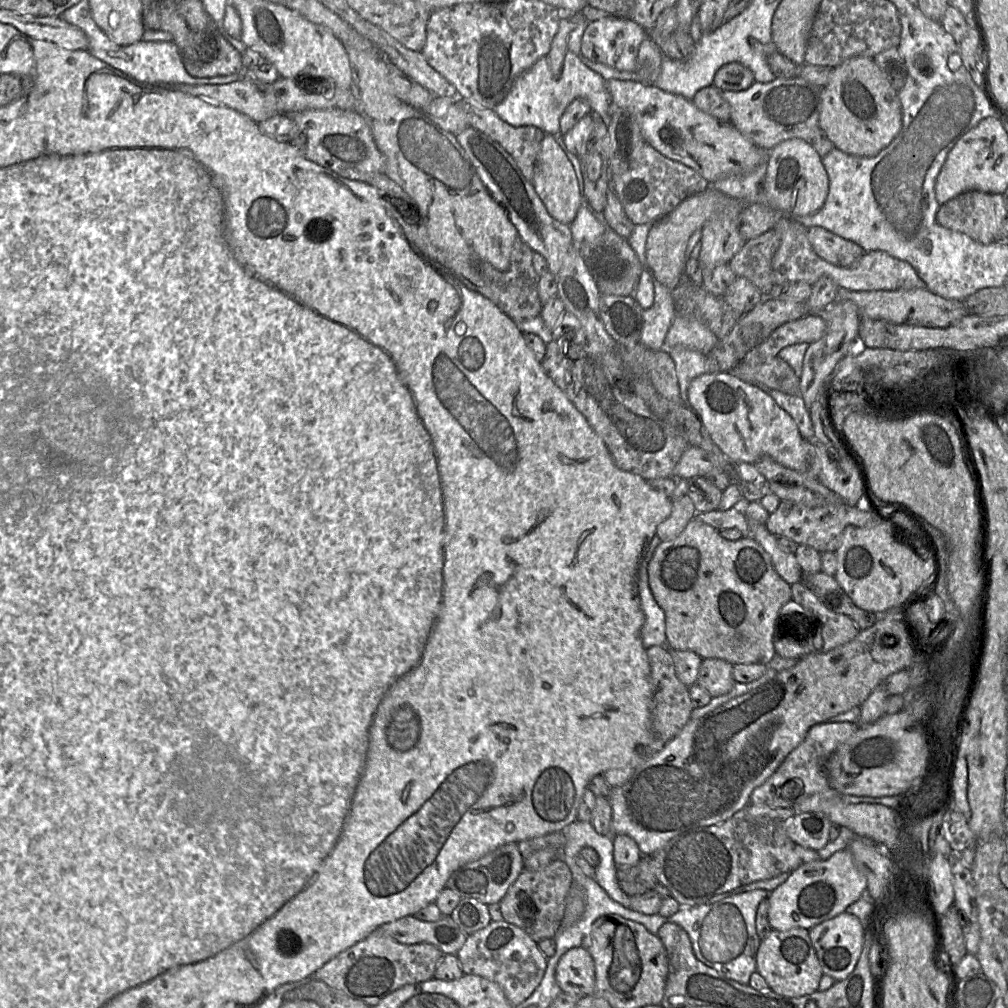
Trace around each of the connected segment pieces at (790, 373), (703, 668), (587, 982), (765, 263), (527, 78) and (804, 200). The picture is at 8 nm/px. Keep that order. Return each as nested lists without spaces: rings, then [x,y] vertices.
[[[778,356],[759,365],[746,365],[740,362],[732,370],[721,372],[729,372],[745,382],[764,385],[788,395],[800,395],[800,377]]]
[[[702,659],[697,682],[711,697],[727,694],[733,687],[733,665],[723,659]]]
[[[584,947],[572,948],[559,960],[555,980],[562,992],[578,997],[595,992],[595,965]]]
[[[771,230],[746,241],[741,250],[729,261],[731,269],[753,282],[764,297],[769,297],[773,288],[772,259],[779,248],[780,238]]]
[[[567,51],[559,76],[551,72],[546,57],[540,58],[517,78],[508,95],[493,110],[498,117],[511,126],[535,126],[546,134],[559,136],[560,119],[567,106],[576,98],[588,100],[593,110],[589,115],[597,114],[607,120],[611,116],[611,96],[607,81],[587,67],[580,56]]]
[[[793,138],[789,140],[785,140],[779,144],[777,144],[775,147],[773,147],[770,151],[767,152],[767,169],[765,173],[765,177],[761,186],[761,192],[760,192],[760,199],[756,203],[763,203],[772,209],[783,213],[787,216],[791,217],[803,217],[803,216],[809,216],[816,212],[818,212],[824,205],[826,198],[828,196],[829,192],[829,177],[826,172],[826,169],[823,165],[822,158],[819,156],[817,151],[812,147],[812,145],[805,140],[799,139],[799,138]]]

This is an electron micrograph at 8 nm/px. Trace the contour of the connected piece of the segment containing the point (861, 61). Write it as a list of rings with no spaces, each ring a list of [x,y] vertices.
[[[852,57],[832,68],[828,82],[822,87],[819,126],[839,150],[860,157],[873,157],[887,147],[902,128],[902,108],[898,92],[873,58]]]

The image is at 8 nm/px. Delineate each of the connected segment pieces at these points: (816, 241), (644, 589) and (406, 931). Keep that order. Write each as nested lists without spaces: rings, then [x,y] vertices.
[[[812,226],[807,235],[815,253],[836,266],[849,267],[865,253],[861,246],[823,227]]]
[[[654,535],[640,571],[639,597],[645,616],[645,622],[641,628],[641,638],[646,650],[652,646],[666,646],[667,642],[665,614],[651,592],[648,573],[650,560],[660,542],[659,537]]]
[[[413,915],[405,916],[379,926],[378,930],[402,944],[432,944],[444,955],[456,955],[470,935],[461,930],[450,916],[442,916],[435,922],[421,921]]]

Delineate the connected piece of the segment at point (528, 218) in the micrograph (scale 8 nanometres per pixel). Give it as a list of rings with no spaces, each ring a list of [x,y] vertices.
[[[471,127],[456,135],[456,139],[471,159],[492,198],[506,210],[521,240],[534,253],[542,254],[548,262],[550,272],[557,275],[569,248],[573,245],[570,226],[550,215],[532,183],[526,179],[513,157],[499,143]]]

